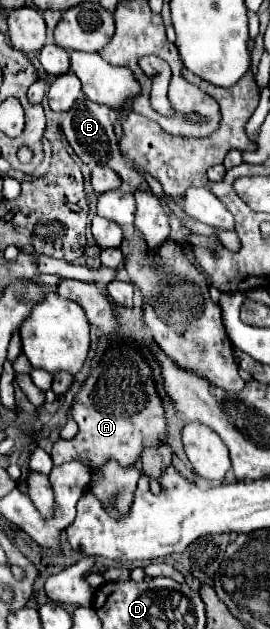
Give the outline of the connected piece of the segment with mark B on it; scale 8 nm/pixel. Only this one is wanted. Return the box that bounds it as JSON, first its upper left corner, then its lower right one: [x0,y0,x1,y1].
[61,98,149,190]

